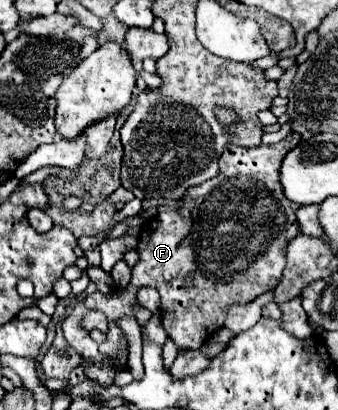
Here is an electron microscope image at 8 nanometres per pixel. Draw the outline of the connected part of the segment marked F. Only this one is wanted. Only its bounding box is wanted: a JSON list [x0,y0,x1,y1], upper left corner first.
[62,133,300,365]

